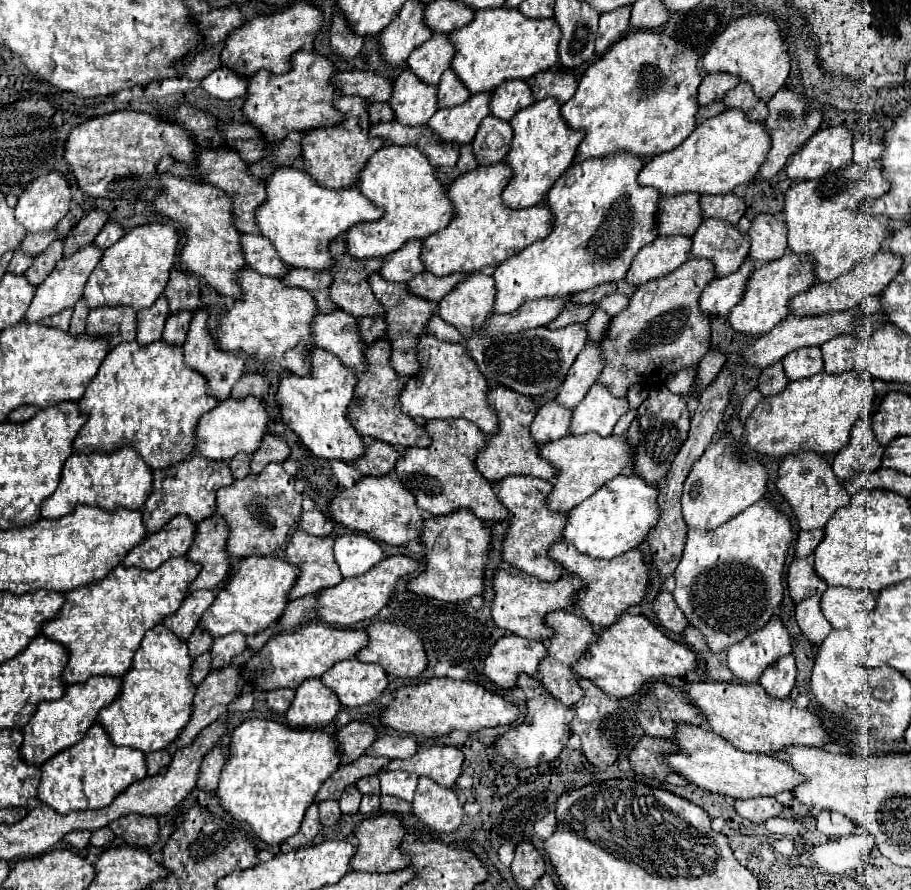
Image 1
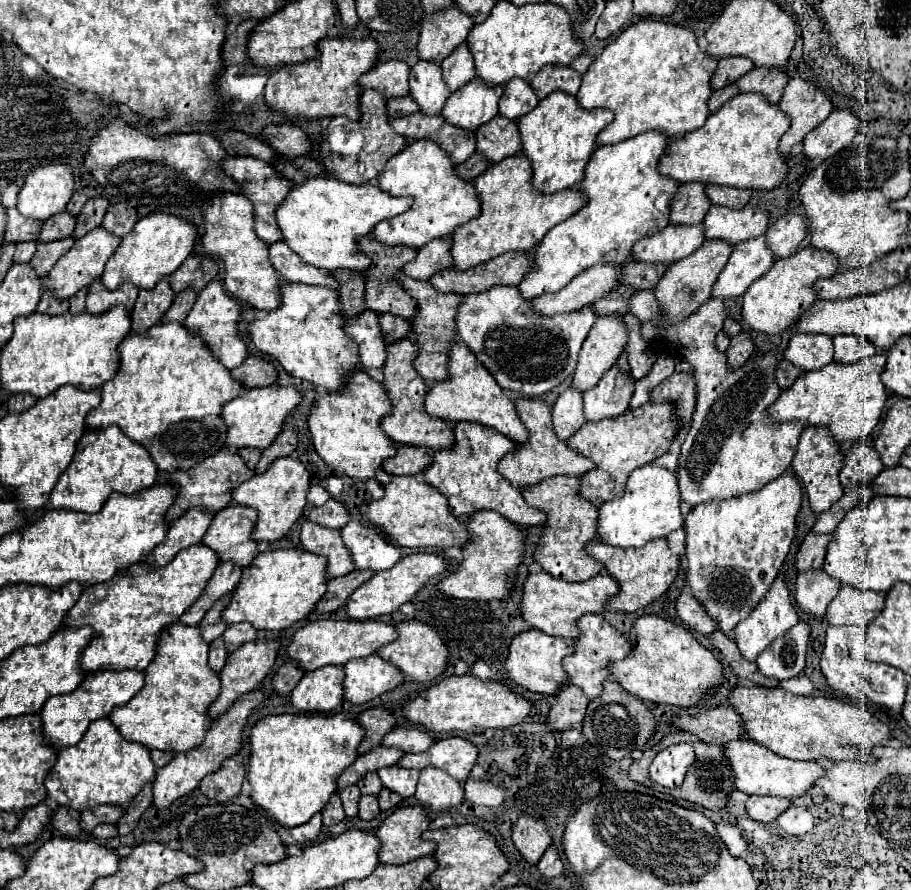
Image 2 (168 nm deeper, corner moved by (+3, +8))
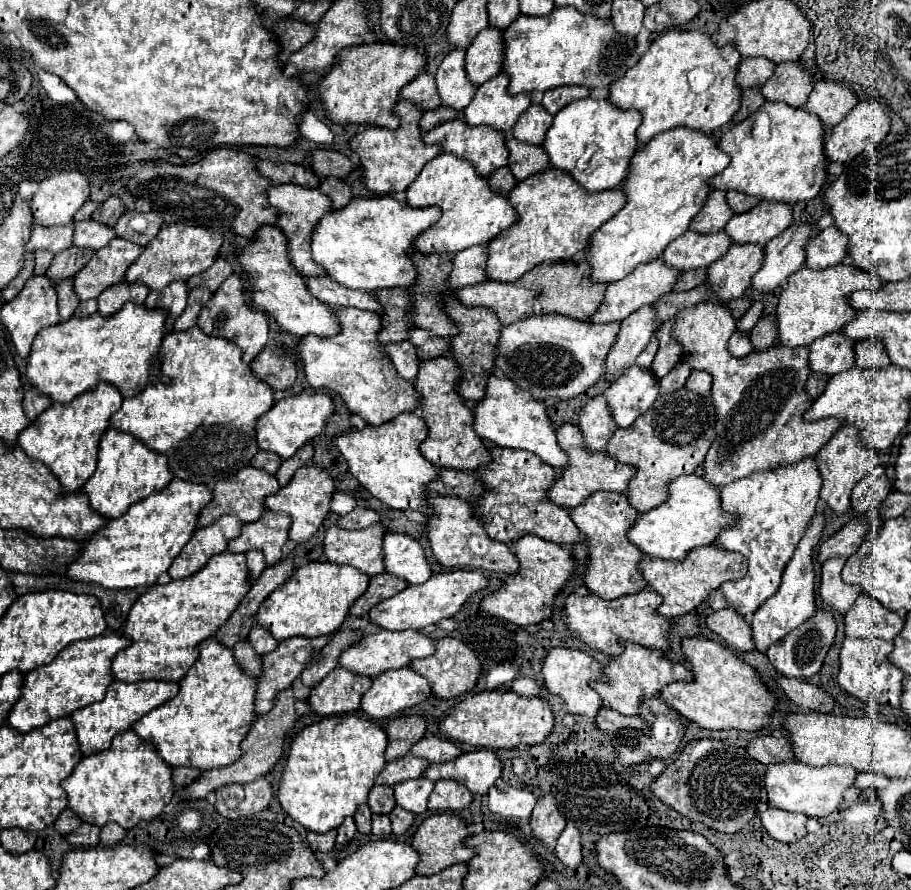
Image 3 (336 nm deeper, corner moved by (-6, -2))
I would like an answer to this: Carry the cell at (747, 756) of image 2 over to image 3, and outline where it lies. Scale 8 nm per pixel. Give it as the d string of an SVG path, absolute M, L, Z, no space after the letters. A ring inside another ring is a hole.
M801 762L769 764L767 774L765 774L765 790L769 796L769 806L789 810L789 812L801 812L811 818L823 818L841 804L843 792L847 788L851 788L855 774L857 772L849 766L813 768L813 766L805 766Z

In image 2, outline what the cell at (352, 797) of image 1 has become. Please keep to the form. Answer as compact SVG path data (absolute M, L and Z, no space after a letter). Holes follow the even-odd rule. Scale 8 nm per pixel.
M348 786L340 790L340 798L344 804L344 812L348 818L354 818L358 814L358 800L360 800L360 790L358 786Z

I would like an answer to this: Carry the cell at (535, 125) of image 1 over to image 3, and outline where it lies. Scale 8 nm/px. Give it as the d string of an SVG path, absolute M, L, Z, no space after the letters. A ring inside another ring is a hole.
M583 98L567 104L555 114L541 146L549 154L549 164L553 168L569 172L573 180L589 194L603 192L623 182L629 158L637 150L635 130L639 122L641 118L633 110L623 112L613 108L613 104L607 100Z

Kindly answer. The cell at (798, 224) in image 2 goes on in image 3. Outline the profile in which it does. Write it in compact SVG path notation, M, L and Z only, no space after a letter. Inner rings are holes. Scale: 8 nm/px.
M835 226L815 232L805 244L805 266L811 270L821 270L847 262L847 236L843 236Z

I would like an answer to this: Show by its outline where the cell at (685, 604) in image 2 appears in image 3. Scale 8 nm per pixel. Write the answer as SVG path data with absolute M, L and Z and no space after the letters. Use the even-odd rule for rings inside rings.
M723 608L705 618L705 624L711 632L715 632L721 642L729 650L739 650L739 652L749 652L753 650L753 640L751 640L751 628L749 624L735 616L733 610Z

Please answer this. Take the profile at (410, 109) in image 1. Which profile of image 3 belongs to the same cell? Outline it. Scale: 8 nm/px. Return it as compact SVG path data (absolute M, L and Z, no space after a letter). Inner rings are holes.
M463 50L451 52L441 62L435 74L435 80L437 80L437 94L441 100L441 106L453 108L461 114L463 108L469 104L469 100L473 100L475 86L469 84L465 76L465 52Z

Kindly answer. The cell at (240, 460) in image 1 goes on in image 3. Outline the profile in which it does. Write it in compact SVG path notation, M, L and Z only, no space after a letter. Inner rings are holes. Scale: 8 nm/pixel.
M257 452L253 456L253 460L251 460L251 466L253 468L265 470L269 474L275 474L277 468L279 468L279 464L281 464L281 458L277 454L273 454L273 452Z

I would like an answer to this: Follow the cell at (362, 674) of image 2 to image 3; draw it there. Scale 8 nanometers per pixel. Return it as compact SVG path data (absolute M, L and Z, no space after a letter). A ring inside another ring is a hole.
M407 666L375 676L371 688L361 696L361 710L369 718L389 718L391 714L411 708L429 696L431 688L427 680Z

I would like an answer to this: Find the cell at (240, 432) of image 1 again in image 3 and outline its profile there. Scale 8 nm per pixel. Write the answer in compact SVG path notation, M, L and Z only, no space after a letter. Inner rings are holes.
M301 392L301 394L277 400L269 412L265 412L263 416L257 418L257 446L259 446L259 450L275 452L283 460L291 458L299 446L303 446L305 442L309 442L313 436L317 436L323 430L325 422L333 414L333 410L335 408L333 408L331 398L323 392L315 392L315 394Z

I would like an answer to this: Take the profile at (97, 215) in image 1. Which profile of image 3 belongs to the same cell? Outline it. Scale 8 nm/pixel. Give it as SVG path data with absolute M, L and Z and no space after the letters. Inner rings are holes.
M111 196L103 204L99 204L99 208L93 212L91 218L97 220L97 222L101 222L101 224L105 224L105 226L113 226L119 220L121 214L123 214L121 200L115 198L115 196Z

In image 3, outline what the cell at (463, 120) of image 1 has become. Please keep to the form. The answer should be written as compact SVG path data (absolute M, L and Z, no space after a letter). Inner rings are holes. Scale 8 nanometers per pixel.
M497 74L497 78L477 86L471 104L465 108L465 124L489 126L493 130L507 132L529 104L529 94L509 96L505 92L505 76Z

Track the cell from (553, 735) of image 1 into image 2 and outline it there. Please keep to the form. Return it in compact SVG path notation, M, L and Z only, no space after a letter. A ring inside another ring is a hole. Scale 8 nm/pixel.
M568 684L556 694L556 704L550 708L548 726L554 730L566 730L584 720L590 698L574 684Z

